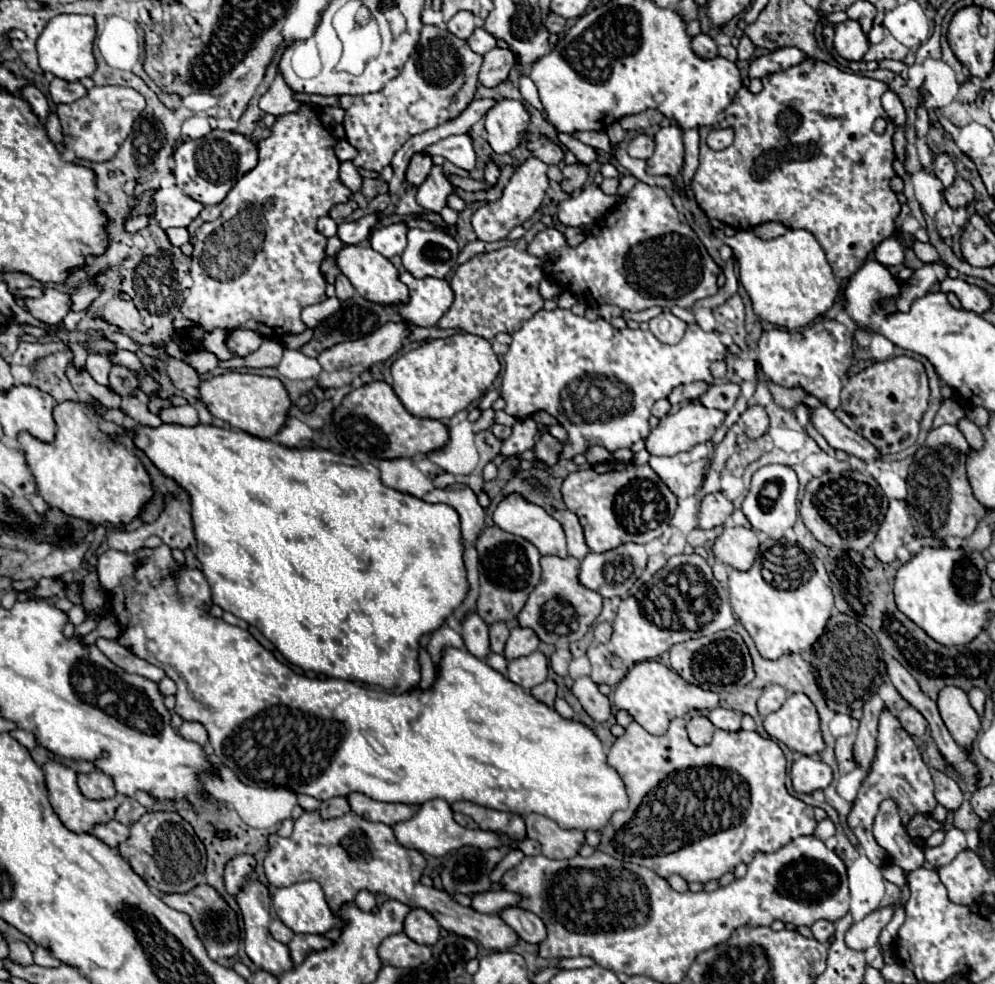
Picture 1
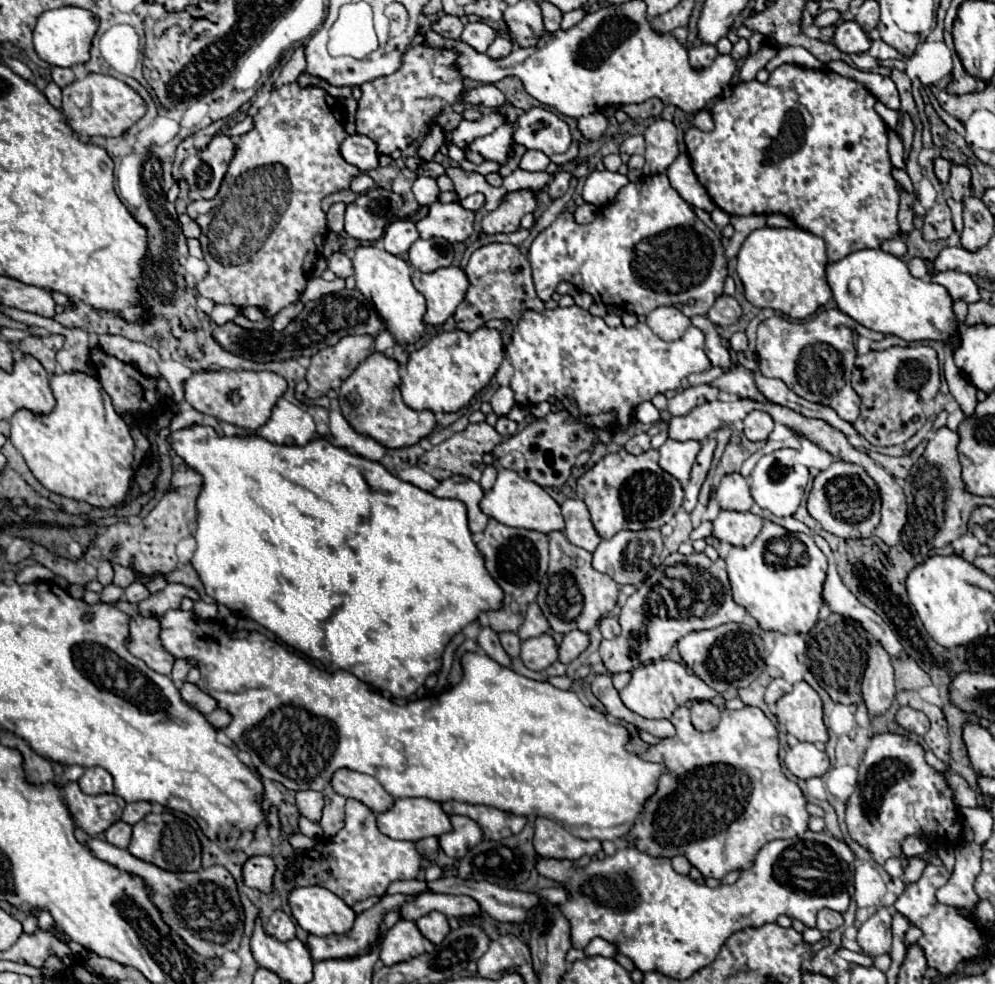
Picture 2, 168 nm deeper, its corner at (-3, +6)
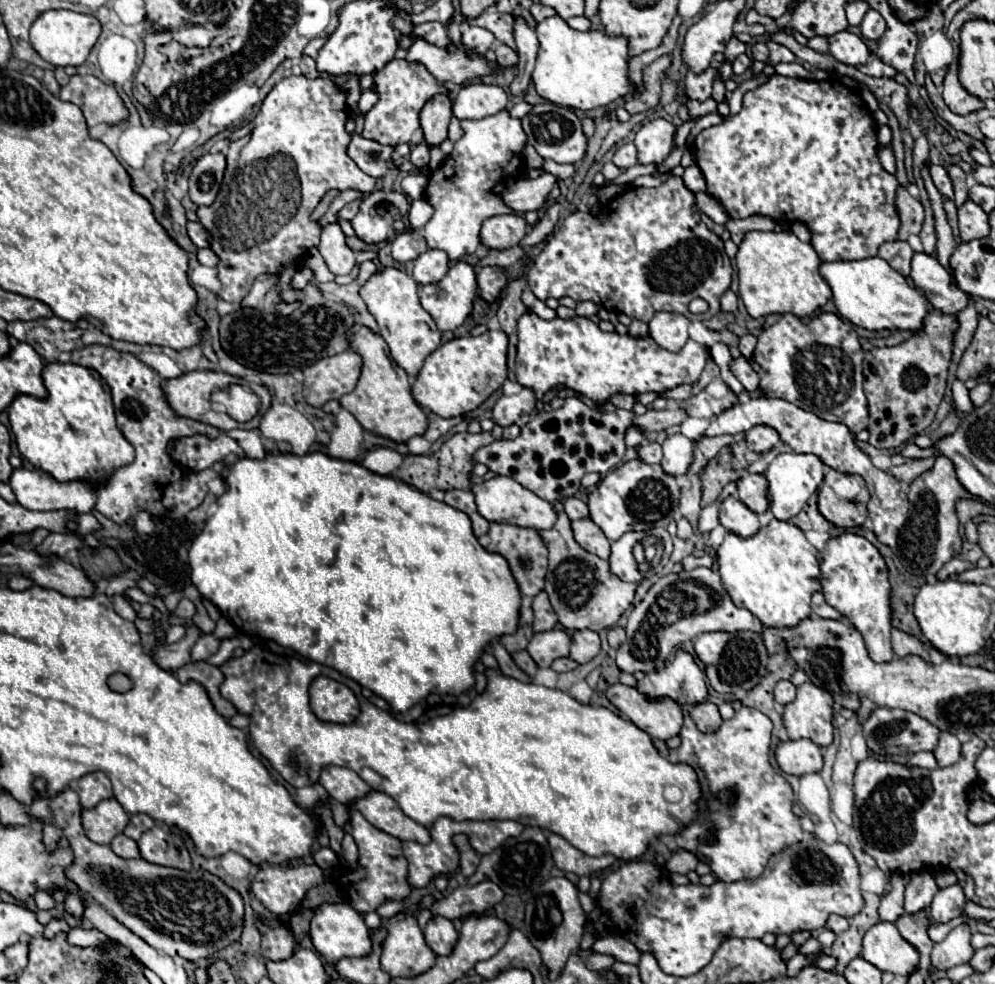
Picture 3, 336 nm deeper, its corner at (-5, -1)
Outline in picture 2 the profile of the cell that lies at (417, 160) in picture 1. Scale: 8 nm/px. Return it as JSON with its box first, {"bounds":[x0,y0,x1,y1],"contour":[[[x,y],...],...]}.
{"bounds":[419,122,443,162],"contour":[[[433,122],[433,124],[429,124],[429,130],[419,144],[419,156],[425,162],[433,160],[433,154],[441,148],[441,144],[443,144],[443,128],[439,122]]]}

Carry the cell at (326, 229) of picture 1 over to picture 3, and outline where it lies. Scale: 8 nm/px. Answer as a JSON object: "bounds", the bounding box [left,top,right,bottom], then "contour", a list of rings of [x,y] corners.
{"bounds":[337,201,359,223],"contour":[[[351,201],[351,203],[347,203],[347,205],[337,213],[339,223],[341,223],[341,221],[351,221],[351,219],[357,215],[357,211],[359,211],[359,201]]]}

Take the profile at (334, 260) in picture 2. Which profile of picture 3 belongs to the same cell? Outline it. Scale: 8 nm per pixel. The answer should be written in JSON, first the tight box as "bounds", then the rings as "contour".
{"bounds":[319,225,355,275],"contour":[[[327,225],[321,233],[319,253],[333,275],[349,275],[355,265],[355,253],[345,245],[345,235],[339,225]]]}

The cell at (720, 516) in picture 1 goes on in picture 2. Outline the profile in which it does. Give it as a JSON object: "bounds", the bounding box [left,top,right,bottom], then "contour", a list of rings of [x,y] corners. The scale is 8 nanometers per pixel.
{"bounds":[717,472,755,512],"contour":[[[739,472],[727,474],[717,492],[717,502],[721,508],[725,510],[737,510],[737,512],[745,512],[751,510],[751,506],[755,504],[753,496],[751,496],[751,488],[749,488],[749,480],[745,476],[741,476]]]}

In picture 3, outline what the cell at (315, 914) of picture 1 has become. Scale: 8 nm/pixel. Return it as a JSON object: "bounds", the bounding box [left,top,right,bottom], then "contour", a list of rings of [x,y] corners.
{"bounds":[309,903,369,963],"contour":[[[323,903],[313,909],[313,917],[309,923],[309,937],[315,945],[315,949],[331,963],[337,963],[341,957],[357,957],[357,955],[369,955],[369,931],[363,921],[363,917],[353,911],[347,903]]]}

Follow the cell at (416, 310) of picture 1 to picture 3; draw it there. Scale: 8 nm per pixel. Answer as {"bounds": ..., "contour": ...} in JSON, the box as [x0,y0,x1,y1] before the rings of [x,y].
{"bounds":[419,261,477,331],"contour":[[[457,261],[439,283],[423,285],[419,299],[439,331],[453,331],[471,313],[475,291],[477,281],[473,267],[465,261]]]}

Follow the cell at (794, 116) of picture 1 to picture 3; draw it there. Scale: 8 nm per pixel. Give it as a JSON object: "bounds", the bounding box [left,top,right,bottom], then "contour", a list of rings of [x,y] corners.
{"bounds":[693,75,901,261],"contour":[[[771,75],[767,83],[761,87],[747,91],[743,97],[743,109],[737,115],[731,115],[723,119],[721,125],[703,129],[693,143],[693,153],[695,153],[695,163],[699,165],[705,181],[707,181],[707,193],[717,199],[727,215],[731,219],[747,219],[751,215],[765,215],[771,217],[777,223],[805,223],[811,231],[811,245],[815,247],[817,255],[821,261],[855,261],[855,259],[865,259],[865,257],[875,257],[877,249],[881,243],[895,241],[897,231],[901,227],[897,207],[895,207],[895,197],[897,197],[897,179],[895,175],[887,173],[881,167],[879,161],[879,141],[877,141],[877,121],[863,101],[861,93],[855,87],[845,85],[839,79],[829,79],[829,81],[813,81],[813,79],[795,79],[795,77],[783,77],[783,75]]]}

